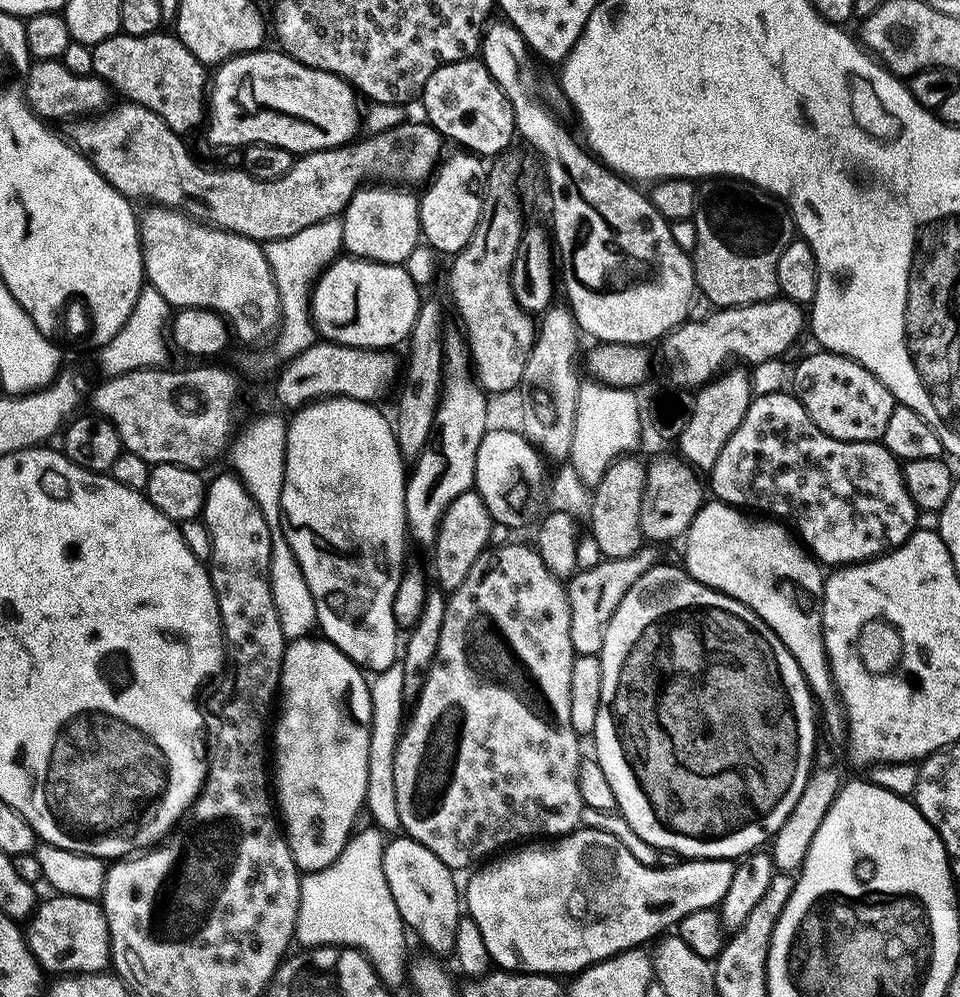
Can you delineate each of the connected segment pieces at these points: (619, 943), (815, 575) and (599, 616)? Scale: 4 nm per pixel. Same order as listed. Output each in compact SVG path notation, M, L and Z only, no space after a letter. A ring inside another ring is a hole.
M584 826L555 842L536 842L509 851L503 858L493 859L476 870L481 872L473 871L468 892L466 888L466 912L482 930L486 950L490 950L497 969L572 978L593 964L623 957L631 953L631 948L640 948L655 936L671 933L690 914L698 914L698 910L719 909L726 894L730 894L737 867L734 860L690 860L673 868L642 866L614 834Z
M705 503L700 513L694 518L686 537L688 549L684 552L685 562L683 561L686 571L698 583L726 594L742 602L750 610L754 610L754 614L758 614L758 618L762 618L762 622L766 622L766 626L770 626L770 630L774 630L774 634L782 638L786 650L794 654L813 697L835 697L837 695L836 679L832 673L824 637L822 601L826 583L825 569L809 555L803 543L783 523L769 522L764 518L751 520L748 516L751 515L745 514L741 509L732 508L728 504Z
M645 546L637 556L625 560L606 560L593 569L579 571L567 585L568 601L572 604L572 621L570 622L570 638L574 642L577 656L599 656L606 642L606 630L618 614L618 606L622 606L622 598L634 590L634 582L645 576L650 569L657 567L657 549Z

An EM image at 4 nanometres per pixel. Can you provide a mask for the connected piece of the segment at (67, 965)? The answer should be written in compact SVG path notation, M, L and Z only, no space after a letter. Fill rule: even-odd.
M56 894L51 898L37 907L26 928L28 945L40 967L48 974L107 973L112 968L112 939L103 907L95 900L73 896Z

